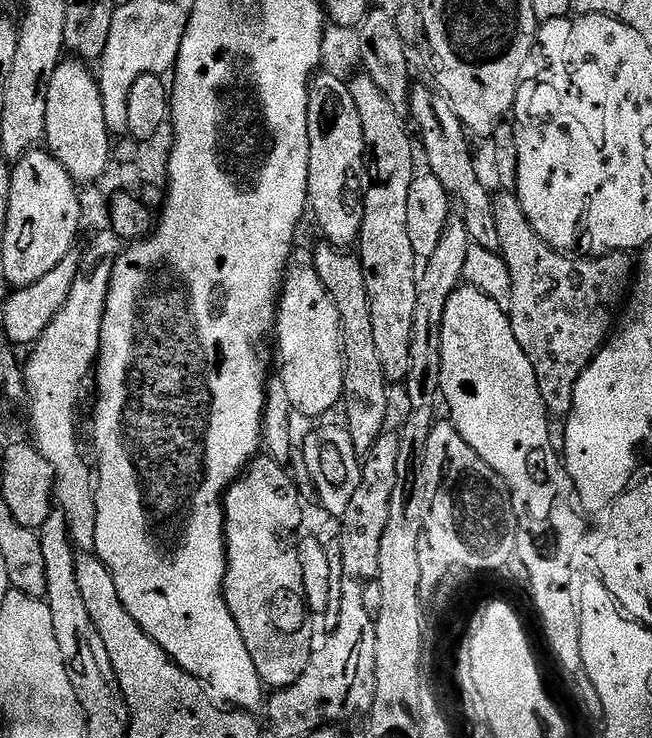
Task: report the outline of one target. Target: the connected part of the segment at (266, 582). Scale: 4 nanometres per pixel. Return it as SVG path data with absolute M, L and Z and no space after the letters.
M262 454L253 457L228 486L222 509L227 560L224 600L261 681L274 690L285 688L303 674L314 652L296 540L302 520L298 487L285 467Z

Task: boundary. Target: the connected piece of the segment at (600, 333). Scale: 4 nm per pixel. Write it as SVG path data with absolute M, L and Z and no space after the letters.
M497 191L492 196L492 206L493 220L498 228L499 254L509 268L513 288L510 319L514 338L518 338L518 346L526 350L526 358L530 358L530 366L534 366L534 374L550 406L557 410L567 409L574 398L574 386L578 378L604 347L613 331L618 309L634 279L633 257L626 252L608 252L604 256L577 256L557 252L532 229L515 191Z

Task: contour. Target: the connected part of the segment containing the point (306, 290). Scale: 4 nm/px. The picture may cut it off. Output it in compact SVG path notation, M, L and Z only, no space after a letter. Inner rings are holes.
M315 267L294 268L283 277L276 306L274 337L280 347L278 372L286 384L293 413L320 416L335 404L337 407L344 395L344 345L340 335L340 315L338 306L334 306L330 294L322 286Z

